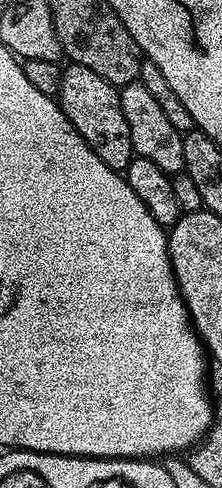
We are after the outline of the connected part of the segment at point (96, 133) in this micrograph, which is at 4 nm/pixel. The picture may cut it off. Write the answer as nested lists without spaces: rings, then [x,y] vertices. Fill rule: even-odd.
[[[69,63],[60,74],[58,103],[66,118],[78,130],[78,134],[92,147],[94,154],[106,162],[115,172],[123,173],[134,155],[130,126],[126,126],[126,114],[122,114],[122,102],[117,85],[98,78],[94,70],[81,64]]]

